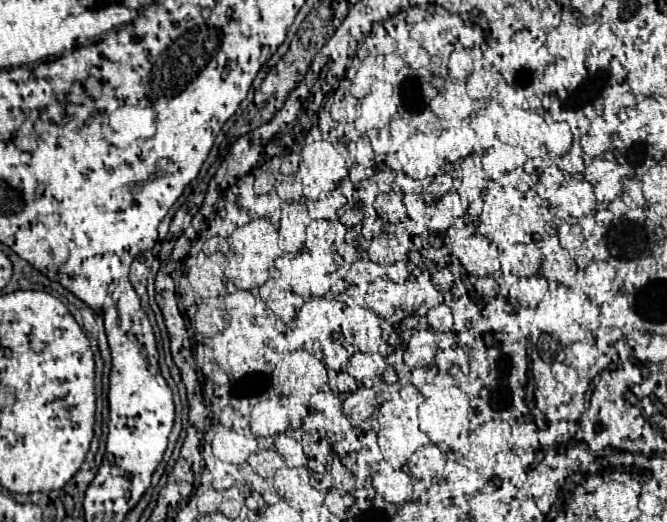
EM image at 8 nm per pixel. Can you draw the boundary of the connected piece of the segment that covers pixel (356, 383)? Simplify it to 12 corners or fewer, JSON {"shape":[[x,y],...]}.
{"shape":[[346,371],[339,377],[340,392],[354,392],[363,382],[351,377]]}

